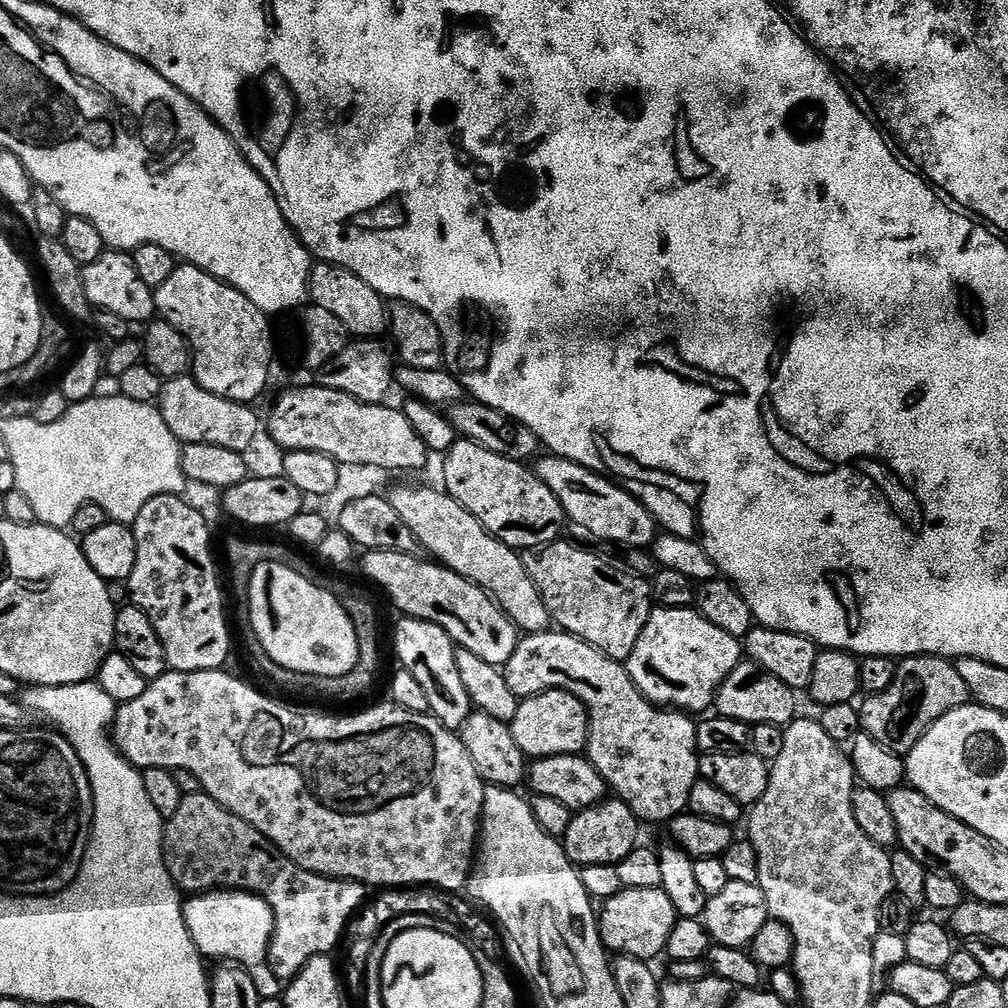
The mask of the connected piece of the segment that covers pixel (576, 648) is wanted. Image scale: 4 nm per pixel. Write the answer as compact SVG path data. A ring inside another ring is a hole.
M563 630L532 632L517 639L514 654L502 666L506 683L518 697L537 696L550 690L566 690L574 694L588 708L589 762L602 774L609 789L641 822L667 825L675 816L688 811L690 790L694 790L700 779L701 753L696 746L697 721L689 713L661 708L651 704L640 693L630 678L627 667L619 660L612 660L582 638L572 636Z

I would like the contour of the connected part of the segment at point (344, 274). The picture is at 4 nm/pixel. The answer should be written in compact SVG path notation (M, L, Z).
M323 262L313 263L312 273L308 275L308 294L311 303L317 308L326 310L337 321L349 337L361 340L376 340L387 333L390 328L390 308L383 296L374 290L374 286L366 286L358 274L336 264Z

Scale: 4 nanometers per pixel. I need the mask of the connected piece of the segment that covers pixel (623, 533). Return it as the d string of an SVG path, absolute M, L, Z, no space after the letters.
M544 454L535 461L536 477L558 498L565 517L572 520L584 532L589 532L596 540L605 540L608 544L624 544L625 549L647 548L658 535L658 525L655 518L642 506L640 500L635 500L626 490L622 490L612 481L597 472L583 468L573 460L565 460L563 456Z

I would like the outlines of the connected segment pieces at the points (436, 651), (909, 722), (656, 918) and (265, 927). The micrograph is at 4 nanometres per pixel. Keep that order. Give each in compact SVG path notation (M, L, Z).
M411 618L401 621L396 628L396 656L400 659L399 667L414 674L414 679L422 686L431 716L443 728L459 733L474 709L470 702L470 694L466 694L466 686L462 686L462 677L458 674L456 645L446 634L446 630L442 630L442 626L434 626L434 622Z
M910 656L897 663L894 682L890 682L887 690L868 696L865 704L859 705L860 726L863 735L874 738L874 742L882 742L886 750L907 757L908 752L914 750L916 743L930 730L930 726L938 722L938 718L971 700L970 690L966 690L966 682L951 659Z
M662 887L654 890L630 890L621 888L618 894L614 894L605 902L605 910L598 917L600 925L600 937L609 953L616 956L633 956L636 960L645 962L655 961L655 956L663 957L668 951L670 934L674 931L677 922L677 914L674 910L674 902L670 902L670 894Z
M213 890L192 894L183 901L186 930L194 938L194 946L209 961L227 962L245 968L258 986L258 994L265 1000L281 995L282 982L268 965L268 947L274 934L274 914L261 896L252 892Z

